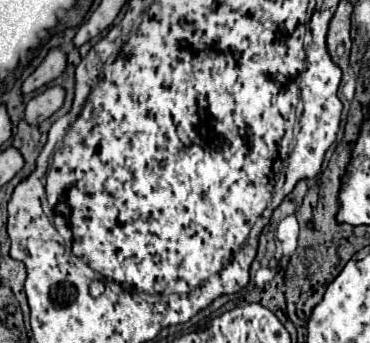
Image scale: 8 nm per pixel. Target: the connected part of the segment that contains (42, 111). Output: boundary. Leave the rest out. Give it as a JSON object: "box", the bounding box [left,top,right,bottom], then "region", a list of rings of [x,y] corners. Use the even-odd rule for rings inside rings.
{"box":[25,85,65,125],"region":[[[53,85],[43,93],[37,93],[25,107],[25,121],[29,125],[43,123],[63,105],[63,99],[65,99],[65,89],[59,85]]]}

